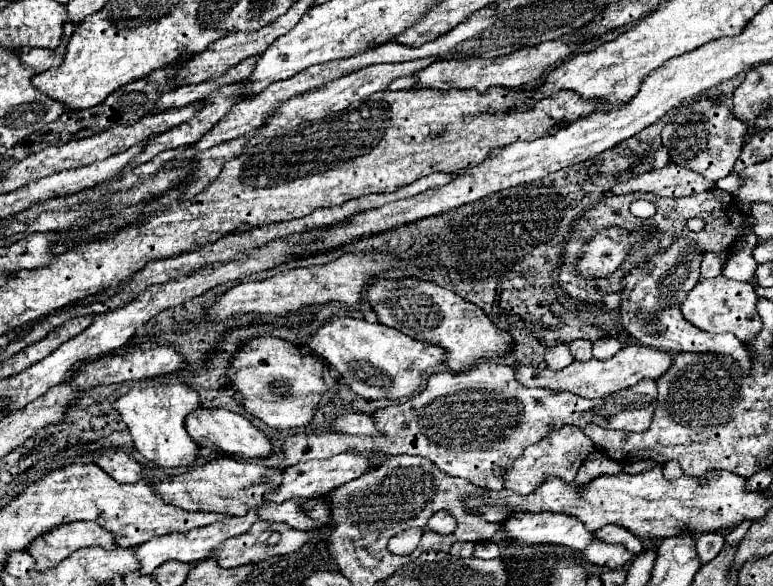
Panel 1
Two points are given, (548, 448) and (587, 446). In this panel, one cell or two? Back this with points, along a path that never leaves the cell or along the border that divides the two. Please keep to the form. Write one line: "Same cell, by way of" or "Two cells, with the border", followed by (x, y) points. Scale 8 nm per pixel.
Same cell, by way of (580, 439)

